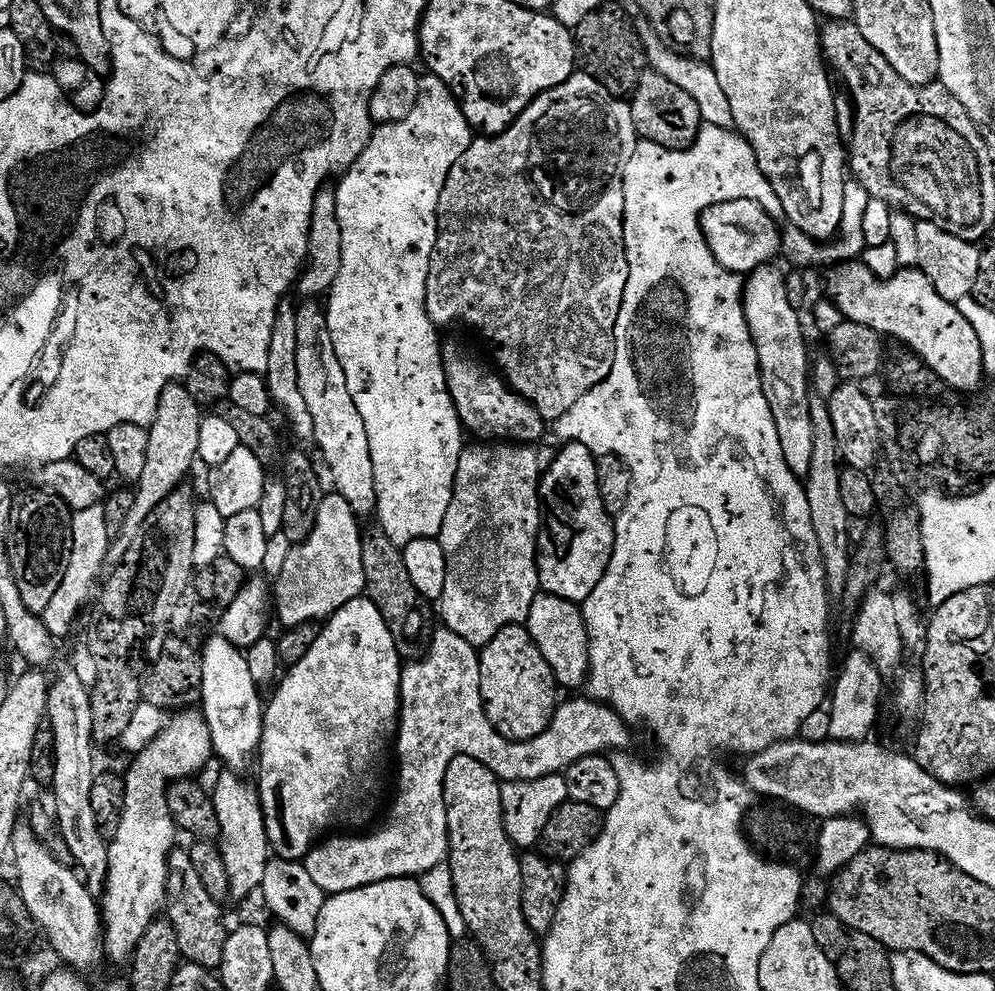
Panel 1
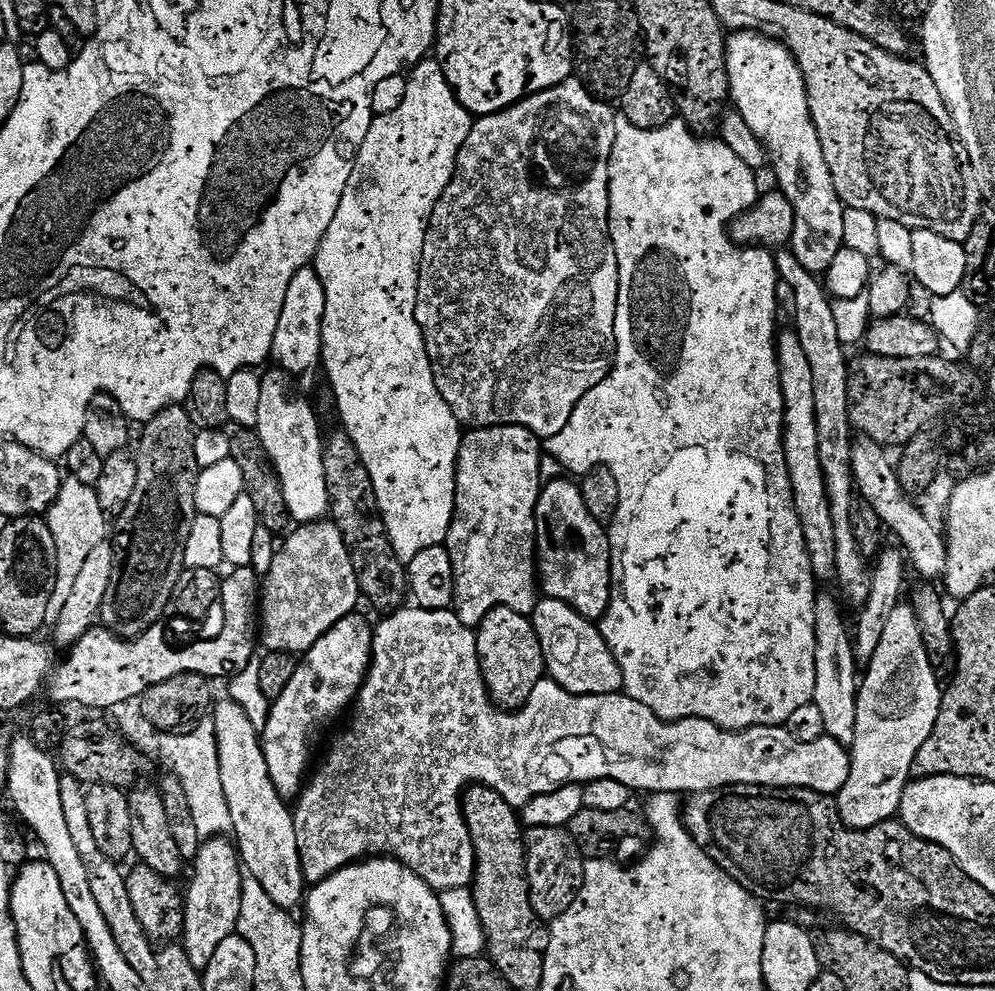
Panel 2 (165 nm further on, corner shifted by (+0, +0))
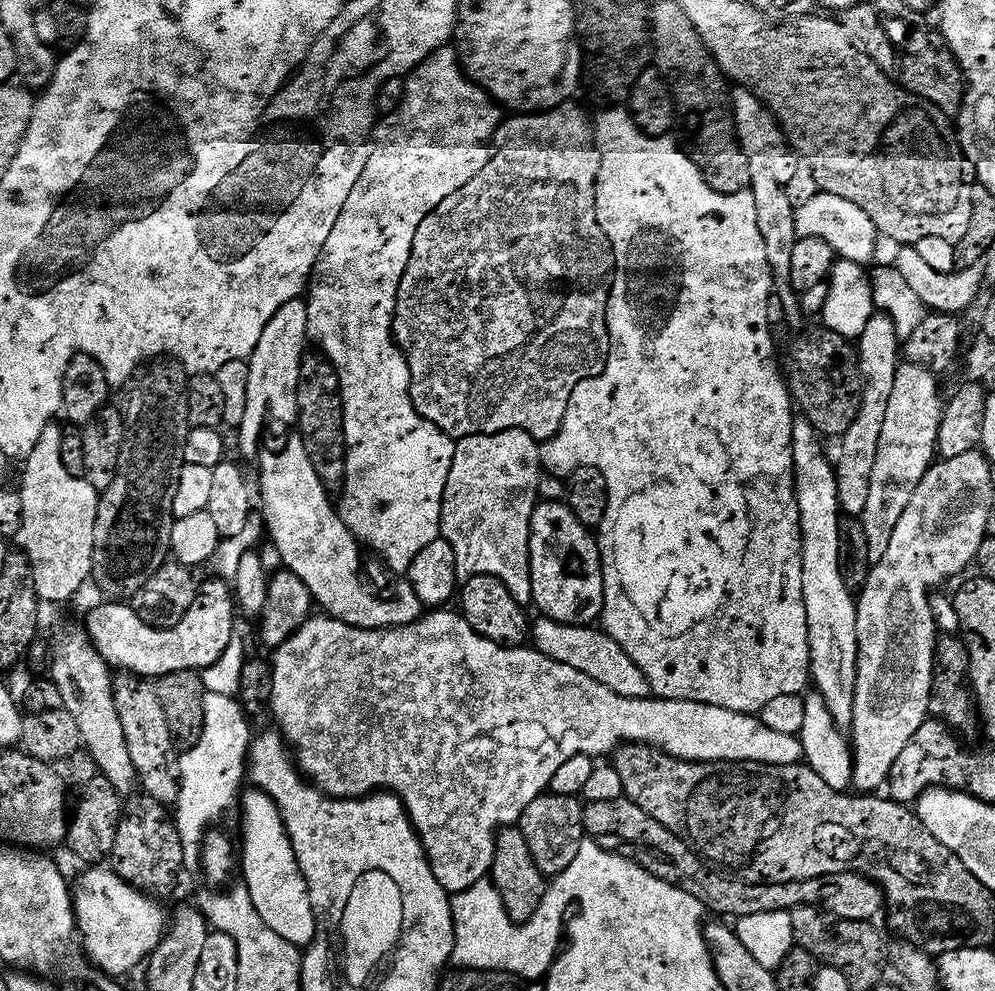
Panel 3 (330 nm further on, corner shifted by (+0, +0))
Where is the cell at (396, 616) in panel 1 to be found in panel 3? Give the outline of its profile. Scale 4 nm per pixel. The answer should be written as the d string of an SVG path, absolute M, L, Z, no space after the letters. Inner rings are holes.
M316 350L312 351L305 355L300 371L298 436L303 440L310 454L310 462L314 462L314 470L318 470L318 478L325 488L340 490L344 486L348 461L348 443L344 437L344 396L340 393L340 379L336 367L328 361L327 356Z

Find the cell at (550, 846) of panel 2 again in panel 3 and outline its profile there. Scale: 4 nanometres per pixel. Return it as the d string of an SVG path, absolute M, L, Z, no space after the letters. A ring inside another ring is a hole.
M545 794L534 802L524 812L519 822L519 829L523 832L526 842L530 846L530 854L534 854L534 862L546 878L560 876L572 868L575 860L581 859L580 847L586 841L584 830L583 803L575 796L557 796Z

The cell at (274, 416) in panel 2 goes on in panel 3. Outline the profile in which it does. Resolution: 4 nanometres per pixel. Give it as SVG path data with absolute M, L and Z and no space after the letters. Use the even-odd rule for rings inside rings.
M293 438L288 445L284 448L284 453L281 456L267 456L267 454L261 455L258 460L260 464L260 492L258 488L258 500L264 503L264 516L268 519L268 532L272 535L272 540L276 543L276 552L280 555L280 560L287 571L292 572L294 575L301 580L312 594L312 599L317 605L320 604L325 613L333 620L341 620L344 624L349 624L355 628L374 628L377 630L387 630L389 628L406 628L411 624L416 623L417 620L421 619L425 615L425 605L421 604L418 594L410 586L404 586L397 596L392 596L389 600L383 600L374 589L368 585L368 580L364 577L364 568L360 565L360 552L362 553L361 545L358 543L355 536L352 535L346 525L344 525L344 519L340 517L337 505L332 505L329 489L325 488L324 483L318 478L318 470L314 470L314 462L310 462L310 454L306 450L303 440L299 438Z

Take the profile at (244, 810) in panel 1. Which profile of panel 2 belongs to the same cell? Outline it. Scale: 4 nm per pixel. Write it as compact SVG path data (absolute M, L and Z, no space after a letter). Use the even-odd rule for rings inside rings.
M208 838L203 841L194 861L196 873L188 884L184 897L184 930L182 947L190 962L203 970L214 950L226 942L228 936L236 932L238 914L242 910L242 871L240 853L233 841L228 838Z

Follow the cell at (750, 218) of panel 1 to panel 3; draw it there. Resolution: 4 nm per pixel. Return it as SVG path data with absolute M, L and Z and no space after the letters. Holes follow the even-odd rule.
M819 190L813 191L809 200L804 200L795 205L796 235L797 237L809 237L822 239L830 245L839 259L852 261L855 264L869 265L875 252L880 235L867 217L866 212L854 202L846 198Z

